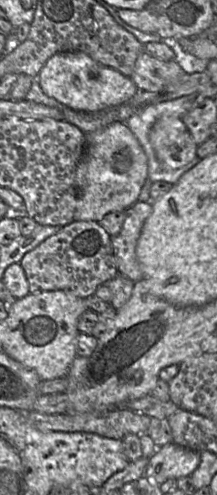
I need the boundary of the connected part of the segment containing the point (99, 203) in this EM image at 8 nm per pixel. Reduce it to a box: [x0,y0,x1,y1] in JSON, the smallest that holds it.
[74,122,148,222]

